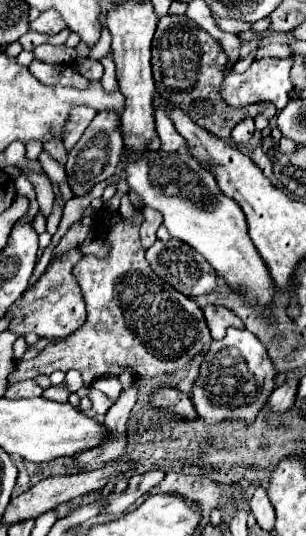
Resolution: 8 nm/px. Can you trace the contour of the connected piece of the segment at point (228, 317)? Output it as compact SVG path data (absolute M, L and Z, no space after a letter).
M208 304L208 306L204 306L204 316L206 316L208 328L210 328L210 334L212 334L214 340L224 338L226 330L230 326L244 328L244 322L234 312L230 312L224 306L212 306L212 304Z

